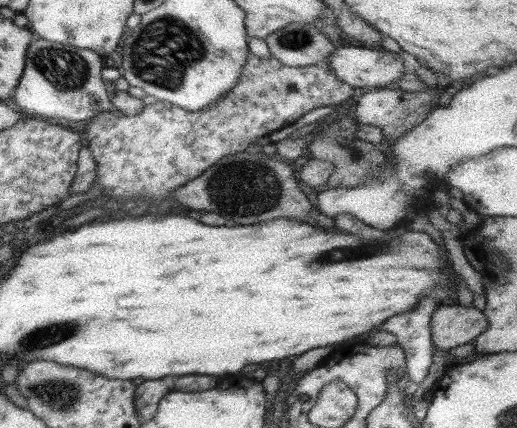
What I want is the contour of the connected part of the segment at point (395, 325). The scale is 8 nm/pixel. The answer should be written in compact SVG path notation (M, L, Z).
M421 298L417 308L389 318L381 324L379 330L390 332L396 338L396 344L405 353L405 374L409 381L417 385L432 363L433 342L431 342L430 318L437 308L431 298Z

